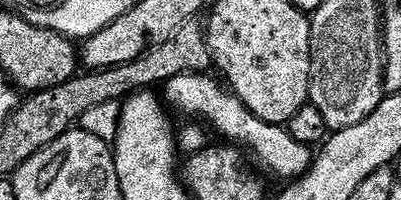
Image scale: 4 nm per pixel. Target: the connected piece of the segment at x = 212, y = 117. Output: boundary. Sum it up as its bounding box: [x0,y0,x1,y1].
[164,74,311,182]

